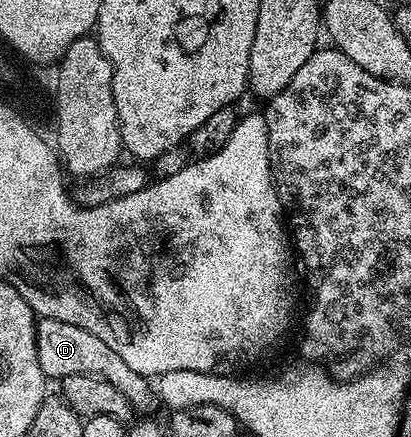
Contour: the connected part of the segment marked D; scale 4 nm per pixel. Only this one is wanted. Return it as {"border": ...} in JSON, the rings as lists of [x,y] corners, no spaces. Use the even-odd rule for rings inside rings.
{"border":[[[40,319],[36,324],[36,348],[38,349],[38,365],[42,365],[42,373],[44,378],[49,381],[62,381],[71,375],[97,375],[99,379],[110,381],[110,385],[114,385],[114,389],[118,389],[122,393],[122,397],[126,397],[126,401],[130,401],[133,412],[148,413],[152,406],[157,406],[158,399],[154,394],[154,387],[150,384],[149,376],[142,373],[134,373],[134,369],[130,369],[130,365],[126,365],[126,361],[122,361],[122,357],[118,357],[118,353],[114,353],[114,349],[110,349],[110,345],[105,345],[99,337],[94,337],[94,333],[86,333],[86,329],[78,329],[78,325],[66,325],[66,321],[54,321],[53,319]]]}

